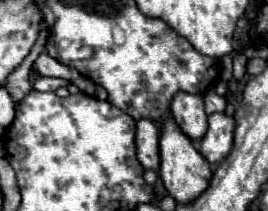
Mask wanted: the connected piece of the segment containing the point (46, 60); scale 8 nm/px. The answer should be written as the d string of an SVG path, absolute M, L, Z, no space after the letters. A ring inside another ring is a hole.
M42 52L42 54L36 58L34 68L38 70L40 76L50 76L50 78L74 80L74 78L80 76L74 68L70 68L70 66L66 66L66 64L62 64L62 62L58 62L58 60L52 58L48 52Z

